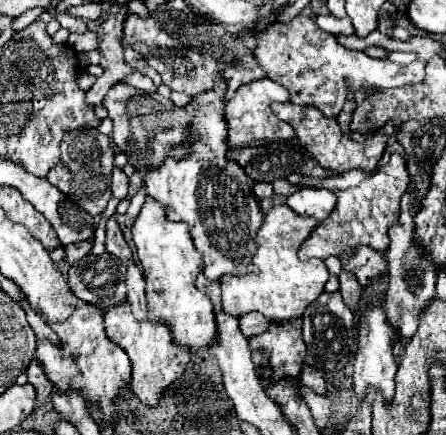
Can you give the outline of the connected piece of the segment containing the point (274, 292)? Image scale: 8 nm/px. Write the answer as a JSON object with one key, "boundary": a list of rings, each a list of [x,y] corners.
{"boundary":[[[274,206],[256,236],[256,256],[252,264],[260,268],[258,274],[248,276],[222,276],[222,308],[230,316],[244,316],[248,312],[260,312],[270,320],[286,320],[302,316],[304,308],[312,304],[320,292],[324,292],[324,284],[328,282],[328,268],[322,260],[302,262],[298,258],[300,244],[312,234],[318,226],[318,220],[296,216],[288,206]]]}

